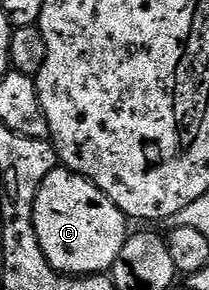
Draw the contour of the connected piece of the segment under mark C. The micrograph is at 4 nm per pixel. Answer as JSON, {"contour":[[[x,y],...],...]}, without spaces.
{"contour":[[[57,168],[42,180],[34,200],[34,232],[46,260],[61,274],[102,274],[111,271],[130,233],[129,219],[88,178]]]}

